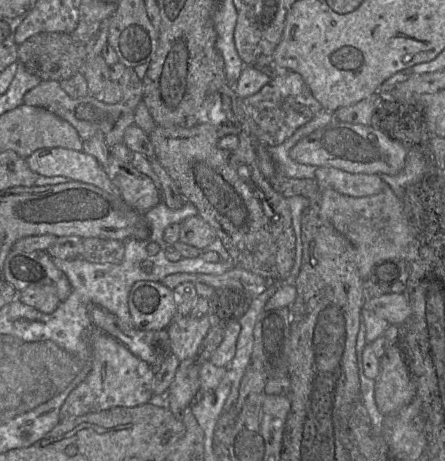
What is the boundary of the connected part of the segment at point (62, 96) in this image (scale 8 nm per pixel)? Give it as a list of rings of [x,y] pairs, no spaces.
[[[126,68],[120,81],[123,98],[119,103],[106,104],[101,98],[87,95],[81,98],[70,97],[56,81],[41,81],[29,90],[23,98],[23,104],[44,108],[59,118],[67,121],[78,132],[80,138],[86,141],[98,132],[102,132],[109,148],[123,143],[124,132],[130,125],[135,124],[135,110],[143,101],[143,82],[133,68]]]

